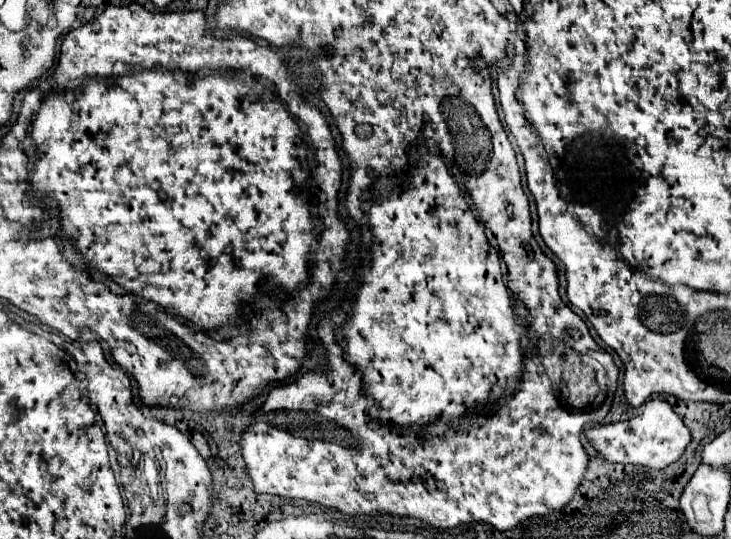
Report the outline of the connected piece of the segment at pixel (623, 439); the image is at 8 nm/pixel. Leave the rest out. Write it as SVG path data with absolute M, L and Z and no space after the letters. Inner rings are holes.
M662 399L646 401L644 413L632 417L628 421L610 423L610 425L596 425L586 431L588 439L594 447L612 463L632 463L632 465L646 465L652 469L664 469L670 463L678 461L692 441L690 429L682 423L682 419L674 413L672 405Z

